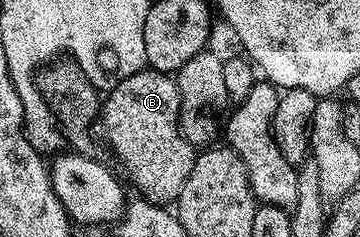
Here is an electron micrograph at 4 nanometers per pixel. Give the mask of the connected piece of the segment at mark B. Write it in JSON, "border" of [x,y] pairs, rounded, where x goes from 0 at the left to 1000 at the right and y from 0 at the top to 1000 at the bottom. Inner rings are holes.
{"border":[[[414,283],[378,316],[356,316],[356,333],[292,397],[278,443],[278,561],[283,544],[319,671],[350,709],[364,772],[394,810],[386,819],[425,865],[469,869],[492,852],[500,806],[511,806],[511,772],[522,772],[522,738],[533,738],[544,629],[494,540],[497,468],[500,384],[492,338],[469,308],[447,308]]]}

